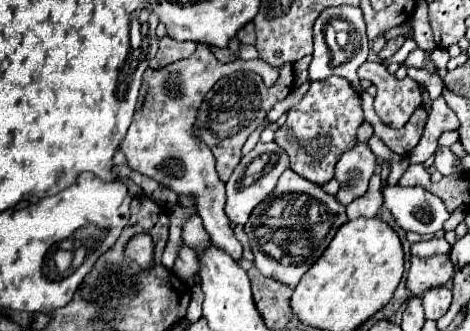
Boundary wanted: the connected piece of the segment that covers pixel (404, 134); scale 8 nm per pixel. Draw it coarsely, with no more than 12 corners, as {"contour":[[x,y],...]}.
{"contour":[[372,96],[362,110],[374,134],[396,154],[410,154],[422,136],[428,112],[418,108],[400,130],[376,116]]}

